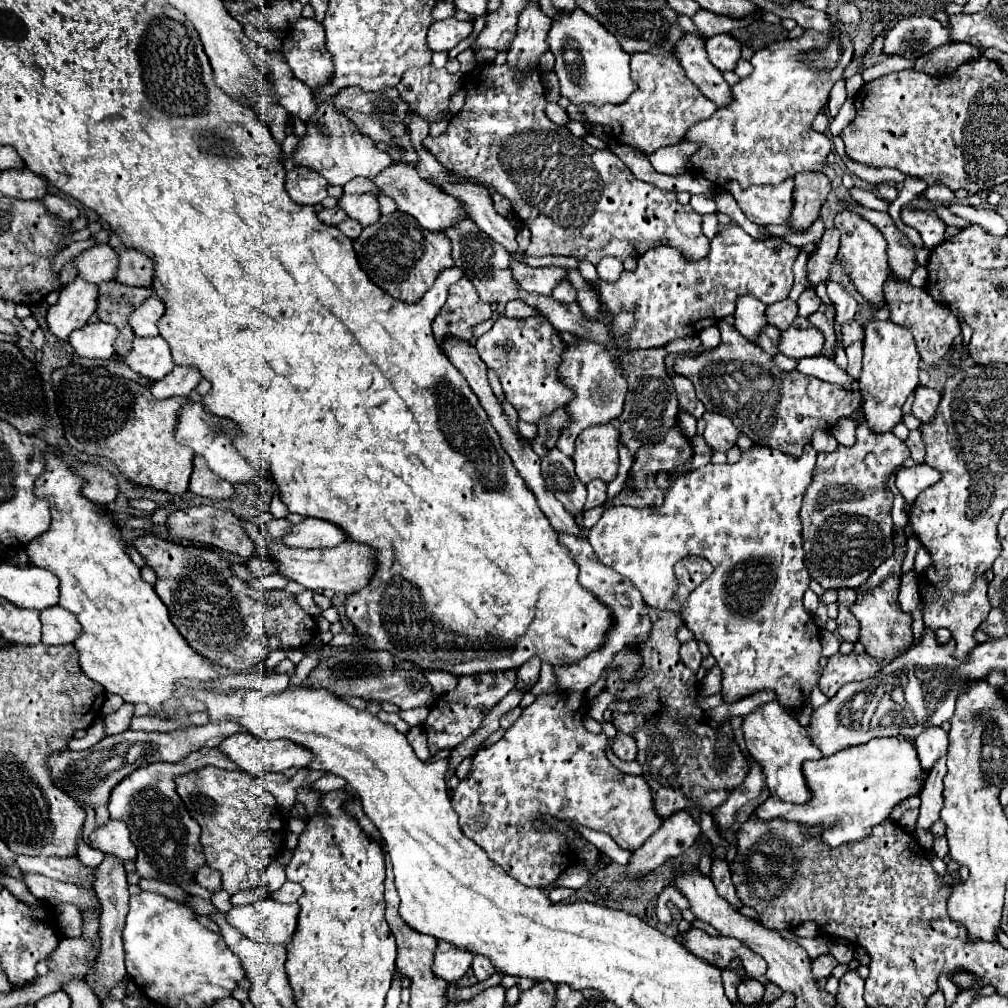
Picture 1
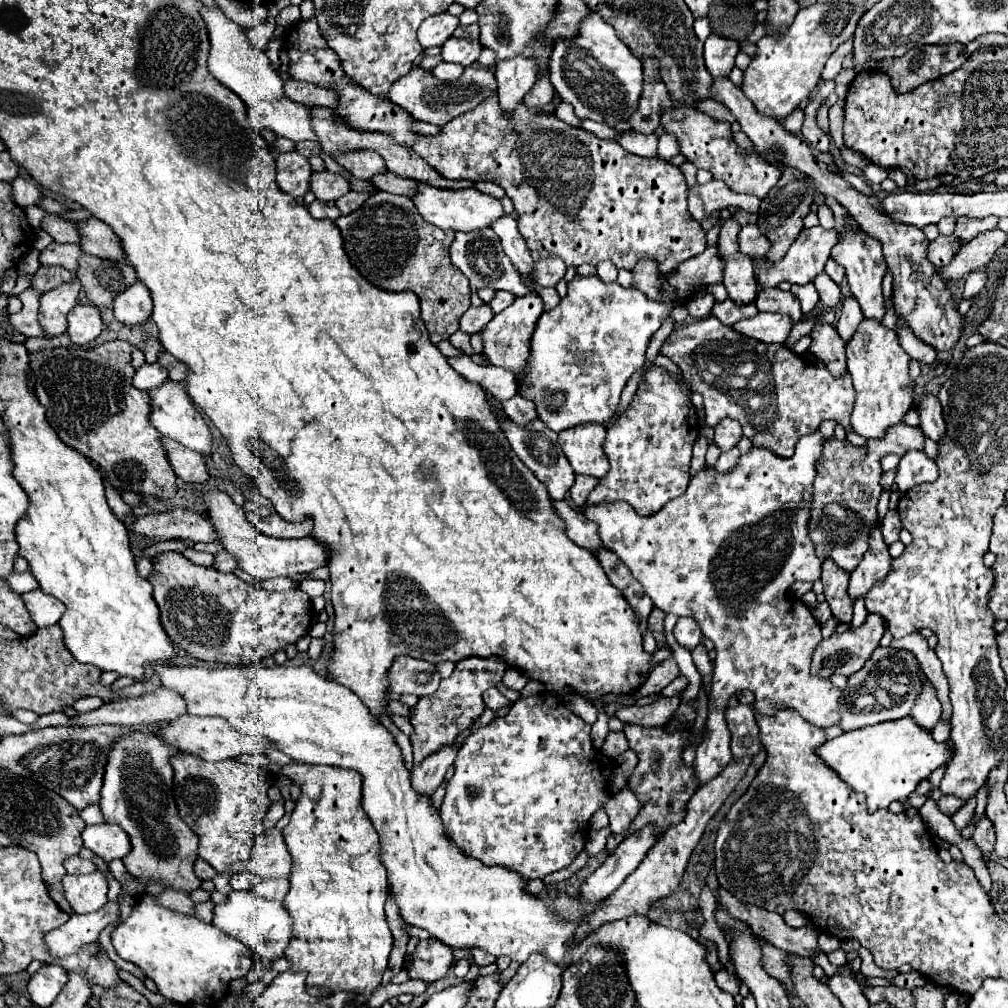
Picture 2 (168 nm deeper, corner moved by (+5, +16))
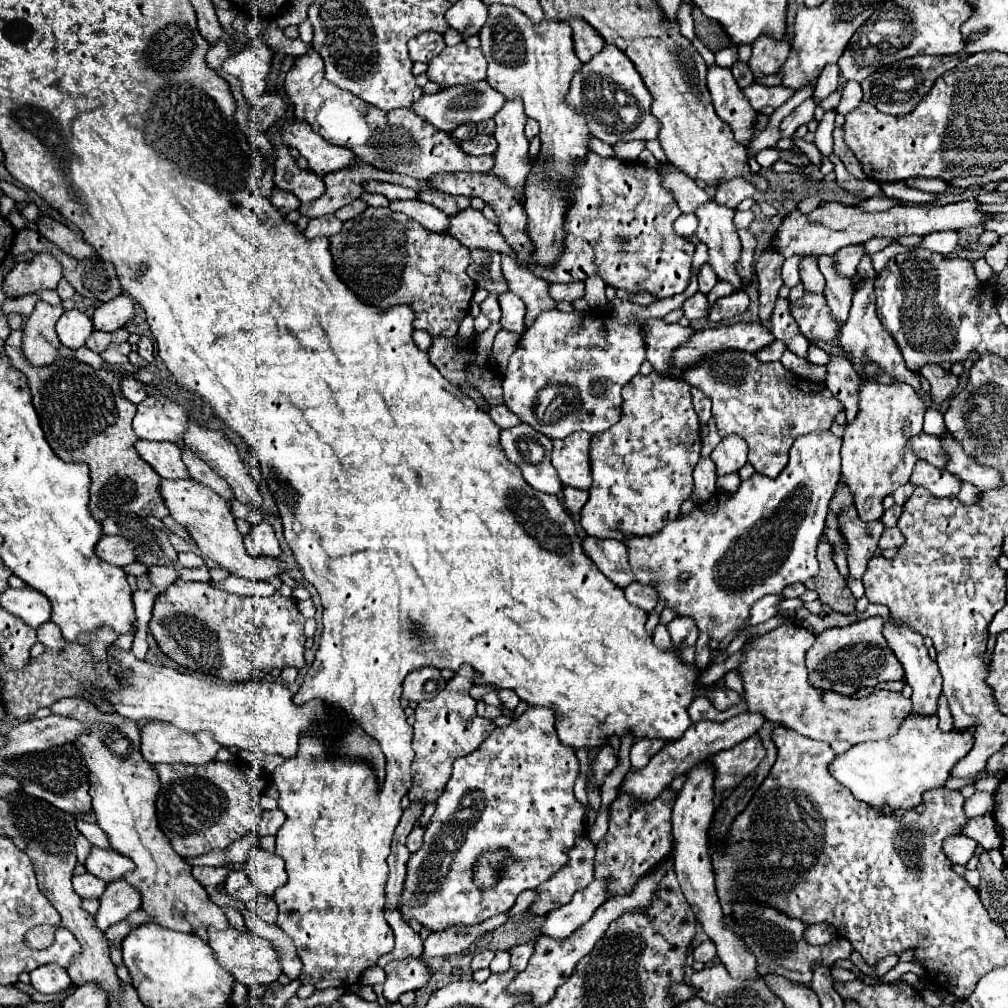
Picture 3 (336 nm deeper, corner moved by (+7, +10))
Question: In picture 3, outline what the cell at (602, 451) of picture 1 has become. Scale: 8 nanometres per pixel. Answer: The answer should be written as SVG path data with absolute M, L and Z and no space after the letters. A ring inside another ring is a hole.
M576 432L564 440L554 440L552 466L556 468L562 486L572 486L578 490L588 490L592 484L590 476L590 434Z

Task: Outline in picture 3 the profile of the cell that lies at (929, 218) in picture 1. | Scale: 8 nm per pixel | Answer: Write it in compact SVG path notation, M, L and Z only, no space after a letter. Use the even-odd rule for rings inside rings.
M974 198L958 202L958 204L948 204L948 206L904 204L904 206L896 206L886 212L876 212L876 214L864 212L856 206L846 206L840 202L826 202L808 214L802 214L800 210L790 212L780 224L780 228L776 230L776 236L770 246L776 252L780 252L784 258L790 258L794 254L820 256L820 254L834 254L840 248L850 246L850 244L862 244L870 238L900 238L908 234L926 236L938 230L962 230L972 224L984 222L984 218L986 216L978 210L978 202ZM872 234L894 234L894 236L872 236Z

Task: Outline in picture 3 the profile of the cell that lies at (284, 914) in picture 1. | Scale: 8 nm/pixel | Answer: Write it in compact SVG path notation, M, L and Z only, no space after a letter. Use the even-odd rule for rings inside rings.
M232 926L224 932L216 932L216 930L208 930L208 936L210 936L210 946L212 950L216 952L216 958L218 958L218 964L224 966L224 970L230 970L230 974L234 976L234 980L238 980L240 984L244 986L254 986L254 984L272 984L278 980L280 976L280 962L278 962L278 954L276 950L270 946L268 940L252 934L252 932L240 932L240 930L234 930Z

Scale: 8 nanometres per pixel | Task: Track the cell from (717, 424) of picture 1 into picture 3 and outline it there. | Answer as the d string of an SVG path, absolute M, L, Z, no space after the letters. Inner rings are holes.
M726 436L714 448L710 458L716 464L716 474L726 476L738 472L746 464L746 454L748 454L748 446L740 436Z

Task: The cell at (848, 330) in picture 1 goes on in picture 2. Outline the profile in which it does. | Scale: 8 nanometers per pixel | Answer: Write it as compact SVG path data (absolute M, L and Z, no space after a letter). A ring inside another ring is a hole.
M824 272L814 278L814 286L816 286L818 294L820 294L820 302L822 302L828 310L836 310L836 308L840 306L840 302L842 302L842 292L840 292L838 284L834 284Z

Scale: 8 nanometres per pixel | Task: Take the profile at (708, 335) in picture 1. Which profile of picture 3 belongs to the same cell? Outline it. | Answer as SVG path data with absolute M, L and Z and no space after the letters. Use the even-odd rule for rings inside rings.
M718 282L714 288L712 288L712 292L708 294L708 302L710 304L714 304L718 298L722 298L722 296L730 296L734 290L732 290L732 284L730 282Z

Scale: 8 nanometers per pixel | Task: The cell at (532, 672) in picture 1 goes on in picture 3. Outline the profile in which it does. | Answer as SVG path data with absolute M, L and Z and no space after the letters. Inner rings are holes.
M498 690L498 698L502 702L502 708L506 708L506 710L514 710L520 702L520 698L512 690Z

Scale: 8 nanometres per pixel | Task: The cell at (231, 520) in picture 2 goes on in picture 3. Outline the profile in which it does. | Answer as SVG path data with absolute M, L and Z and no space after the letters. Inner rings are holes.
M186 478L186 480L162 480L160 494L164 498L166 508L170 510L170 516L188 530L188 534L198 544L202 554L206 558L210 558L212 562L224 566L230 574L250 578L250 580L264 580L268 576L280 576L284 572L276 558L250 558L246 554L242 536L236 530L236 522L234 522L234 516L230 512L228 502L218 498L214 494L214 490L208 490L208 486L198 484L190 478Z

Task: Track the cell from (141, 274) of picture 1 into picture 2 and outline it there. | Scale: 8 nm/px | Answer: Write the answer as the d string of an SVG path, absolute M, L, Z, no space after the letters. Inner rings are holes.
M90 218L90 220L80 222L78 230L82 236L80 244L86 254L102 258L102 260L126 262L126 252L122 252L122 242L118 240L118 236L108 224L96 218Z

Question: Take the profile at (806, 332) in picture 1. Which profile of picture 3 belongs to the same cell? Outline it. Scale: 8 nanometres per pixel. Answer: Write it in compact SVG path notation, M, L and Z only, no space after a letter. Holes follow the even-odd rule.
M738 322L730 326L718 326L708 330L698 330L672 354L672 366L676 370L684 370L684 366L692 366L692 362L700 362L704 354L714 354L718 350L744 350L758 352L760 348L772 342L772 334L754 322Z

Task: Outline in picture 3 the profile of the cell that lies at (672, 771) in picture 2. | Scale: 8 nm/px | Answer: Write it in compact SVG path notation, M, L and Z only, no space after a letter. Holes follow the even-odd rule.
M666 788L654 802L634 802L632 796L620 794L610 806L610 826L606 836L596 844L596 878L606 880L608 898L618 894L630 894L634 884L658 868L672 852L672 834L670 834L670 812L676 800L676 792Z

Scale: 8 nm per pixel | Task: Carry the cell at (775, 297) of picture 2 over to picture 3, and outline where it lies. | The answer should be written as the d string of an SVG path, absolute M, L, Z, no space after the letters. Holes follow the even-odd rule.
M780 298L776 302L776 308L772 312L772 334L776 340L782 340L786 344L786 348L790 352L794 352L796 356L800 356L800 358L808 356L810 342L796 328L796 322L792 320L790 310L788 310L788 300Z

